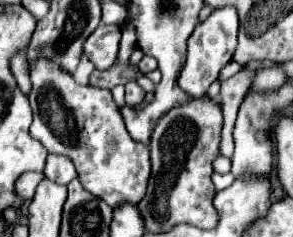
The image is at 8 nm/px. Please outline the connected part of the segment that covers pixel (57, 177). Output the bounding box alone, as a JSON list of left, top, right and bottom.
[45,156,77,184]

